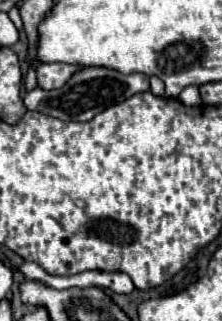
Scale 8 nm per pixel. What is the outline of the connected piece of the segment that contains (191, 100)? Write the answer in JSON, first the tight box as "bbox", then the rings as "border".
{"bbox":[179,86,201,106],"border":[[[187,86],[187,88],[179,94],[179,100],[181,100],[185,106],[199,106],[199,104],[201,104],[199,88],[197,88],[197,86]]]}

